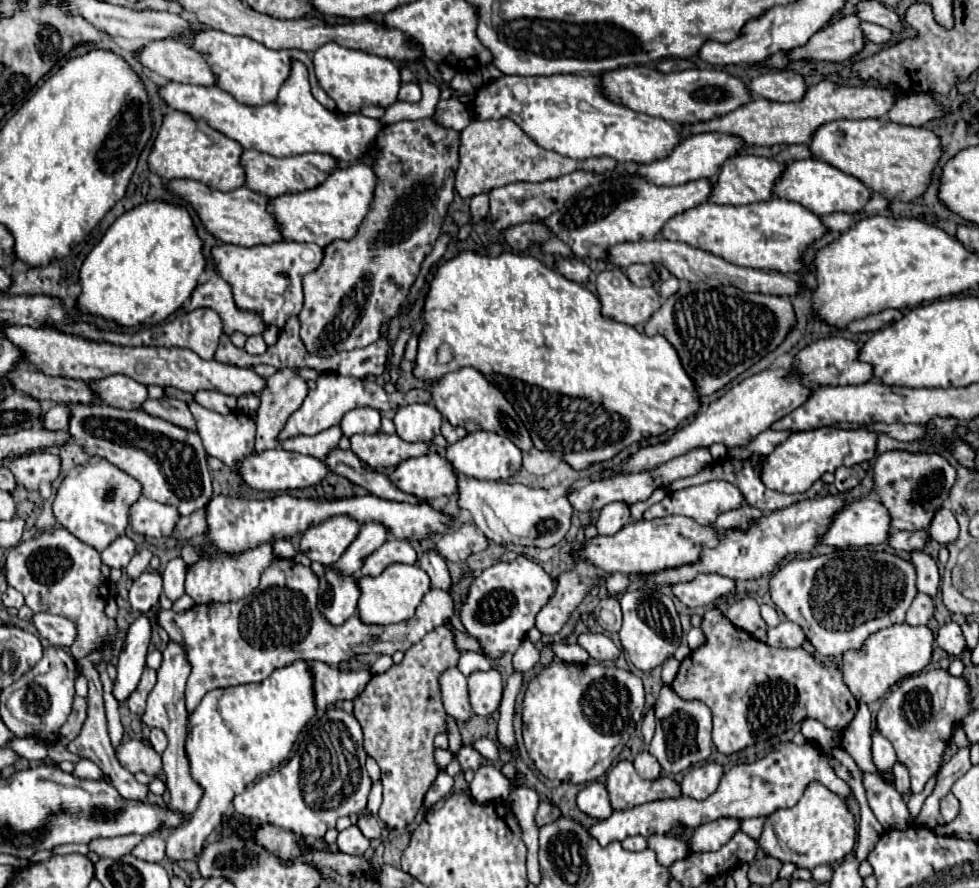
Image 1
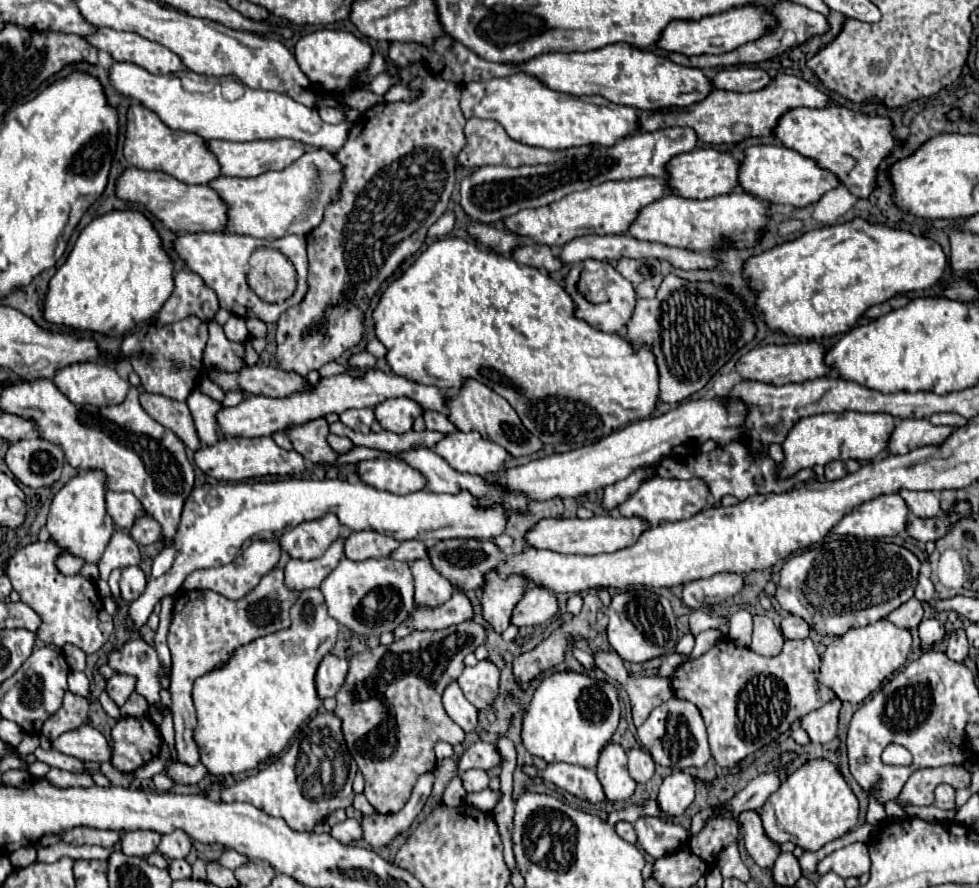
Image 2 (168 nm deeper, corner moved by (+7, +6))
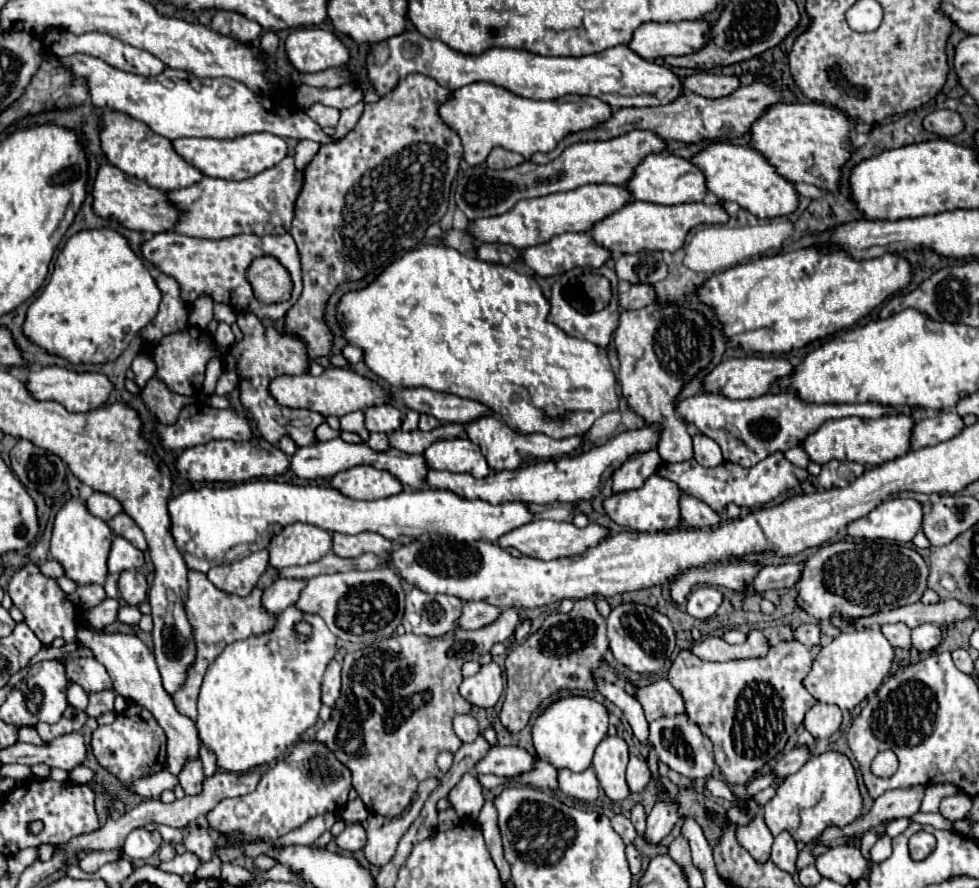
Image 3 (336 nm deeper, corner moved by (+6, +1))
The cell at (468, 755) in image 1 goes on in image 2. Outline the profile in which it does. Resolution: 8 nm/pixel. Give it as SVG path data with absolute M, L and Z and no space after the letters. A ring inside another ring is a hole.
M477 740L473 742L461 756L459 760L459 770L465 772L469 768L481 768L481 770L493 770L501 766L501 756L495 748L495 744L489 744L489 742L483 742L483 740Z

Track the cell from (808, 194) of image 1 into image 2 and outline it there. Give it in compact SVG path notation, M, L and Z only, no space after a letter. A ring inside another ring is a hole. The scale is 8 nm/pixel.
M757 144L743 150L743 158L739 160L739 174L737 174L739 188L763 202L771 204L789 204L795 208L803 208L815 204L825 192L839 186L837 178L821 170L813 160L801 156L795 150L775 144Z

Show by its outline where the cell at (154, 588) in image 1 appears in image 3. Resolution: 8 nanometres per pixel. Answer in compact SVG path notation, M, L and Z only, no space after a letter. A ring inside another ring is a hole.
M122 571L120 579L118 579L118 589L120 589L120 597L128 605L144 603L146 595L148 595L146 577L142 573L138 573L138 571Z

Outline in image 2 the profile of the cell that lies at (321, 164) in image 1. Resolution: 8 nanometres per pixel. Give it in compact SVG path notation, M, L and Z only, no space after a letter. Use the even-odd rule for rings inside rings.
M275 138L275 140L251 140L251 142L227 142L227 140L207 140L205 146L217 156L221 166L221 176L259 176L269 170L283 170L291 162L295 162L305 150L303 144L289 138Z

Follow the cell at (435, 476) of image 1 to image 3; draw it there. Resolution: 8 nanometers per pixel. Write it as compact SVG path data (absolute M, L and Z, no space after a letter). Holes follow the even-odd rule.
M370 465L338 473L330 479L330 485L352 499L384 499L402 493L402 483L394 475Z

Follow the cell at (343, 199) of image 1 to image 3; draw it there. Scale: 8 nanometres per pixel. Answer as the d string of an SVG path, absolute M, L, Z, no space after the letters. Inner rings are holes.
M294 151L282 163L278 163L278 167L270 167L254 179L228 181L204 177L200 183L192 187L168 193L170 199L174 199L178 207L182 207L182 223L178 223L174 231L204 239L226 239L242 233L258 237L290 233L294 205L300 195L302 183L304 171L294 167Z

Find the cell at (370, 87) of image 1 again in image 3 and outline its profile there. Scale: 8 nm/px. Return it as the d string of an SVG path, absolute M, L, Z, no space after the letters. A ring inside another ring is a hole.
M320 27L292 31L286 39L286 53L300 73L318 73L350 61L350 49L332 31Z

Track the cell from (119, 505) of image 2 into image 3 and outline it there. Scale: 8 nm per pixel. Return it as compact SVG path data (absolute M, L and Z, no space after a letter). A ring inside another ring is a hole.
M92 493L86 501L86 507L94 517L100 517L104 521L110 521L118 513L122 513L122 503L106 493Z

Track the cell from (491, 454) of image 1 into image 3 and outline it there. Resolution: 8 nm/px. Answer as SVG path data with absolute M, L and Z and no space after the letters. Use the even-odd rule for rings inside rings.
M448 439L432 443L426 451L426 461L436 471L452 471L452 473L470 473L474 477L486 477L492 473L480 447L470 439Z

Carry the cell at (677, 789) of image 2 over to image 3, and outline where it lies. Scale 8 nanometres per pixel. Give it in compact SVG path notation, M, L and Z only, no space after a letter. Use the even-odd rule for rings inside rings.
M660 799L654 809L648 815L648 829L646 835L650 839L650 843L658 845L664 837L670 835L670 831L674 829L674 825L680 821L680 813L678 813L678 801L670 801L670 799Z

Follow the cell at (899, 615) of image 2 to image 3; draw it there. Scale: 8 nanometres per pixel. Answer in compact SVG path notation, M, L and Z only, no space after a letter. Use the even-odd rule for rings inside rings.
M904 623L882 625L882 633L892 643L892 647L902 647L902 649L910 649L912 647L912 641L910 641L912 629L908 625L904 625Z

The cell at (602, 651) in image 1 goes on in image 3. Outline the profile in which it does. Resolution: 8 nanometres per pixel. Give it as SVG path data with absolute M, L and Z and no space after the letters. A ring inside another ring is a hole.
M668 679L654 681L646 687L636 687L634 697L642 705L648 723L652 723L654 719L658 719L662 715L684 713L682 695L672 687L672 683Z

